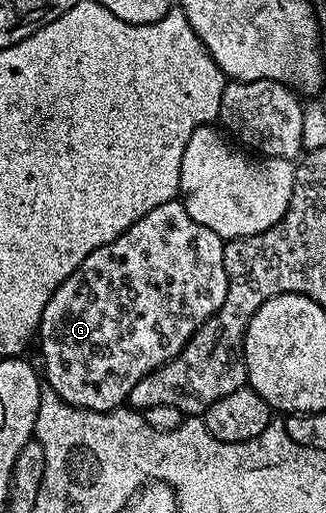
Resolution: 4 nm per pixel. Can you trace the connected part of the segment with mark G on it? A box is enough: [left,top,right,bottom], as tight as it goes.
[39,200,229,410]

